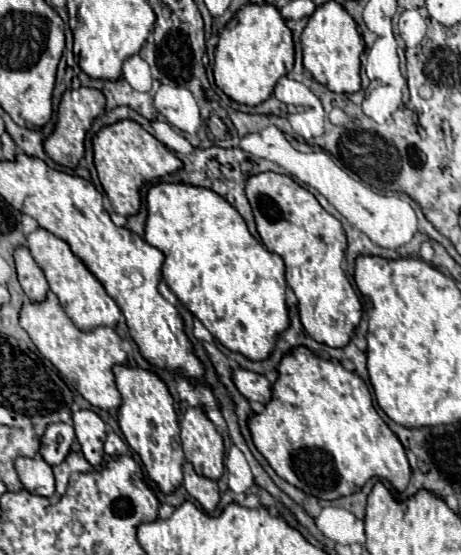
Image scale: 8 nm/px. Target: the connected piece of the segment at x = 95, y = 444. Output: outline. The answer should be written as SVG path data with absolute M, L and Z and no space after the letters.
M78 410L76 414L72 414L72 422L76 430L76 440L82 446L84 458L92 466L98 466L104 456L102 444L106 440L106 424L92 410Z

